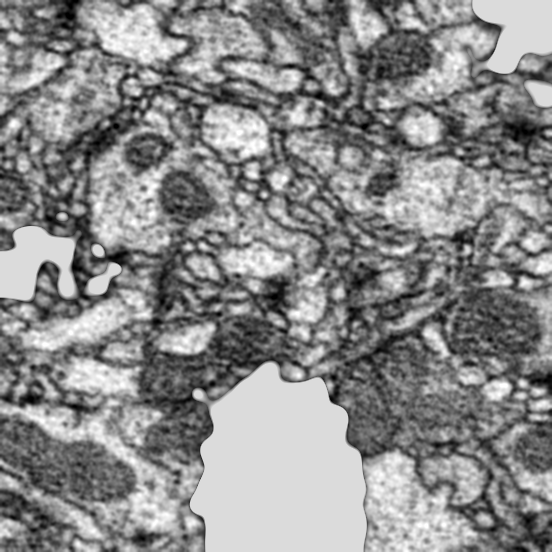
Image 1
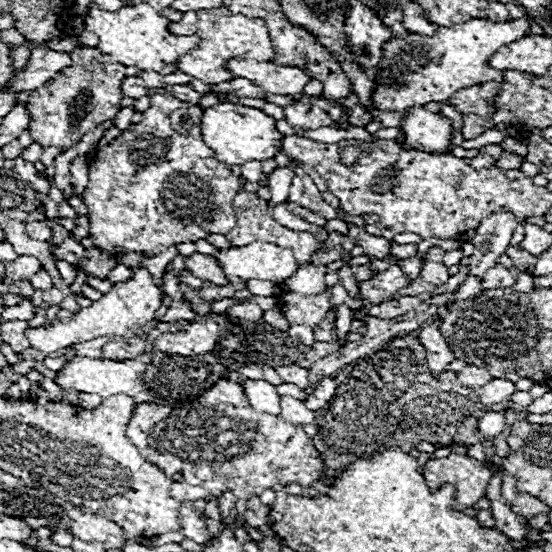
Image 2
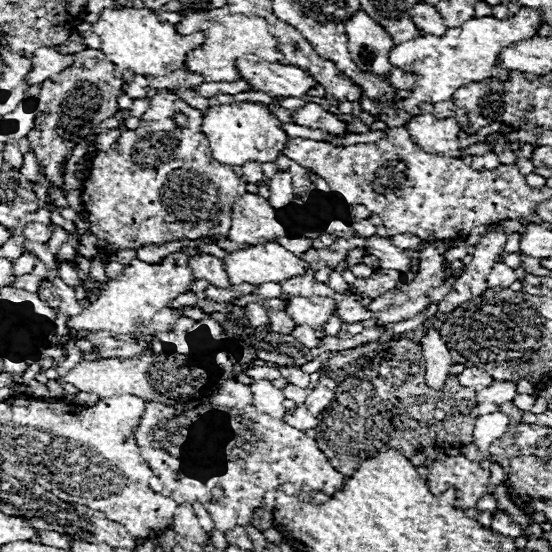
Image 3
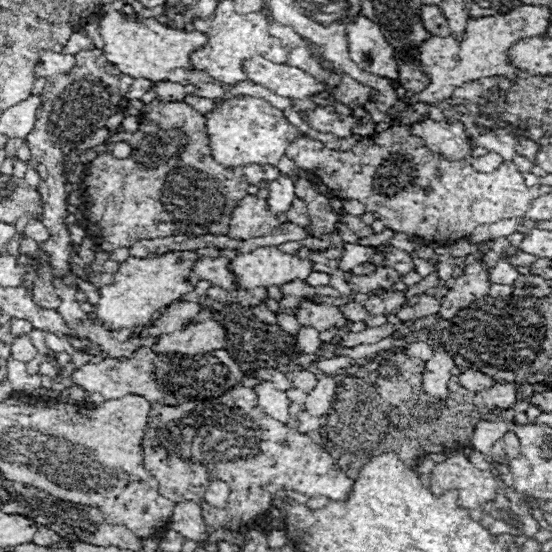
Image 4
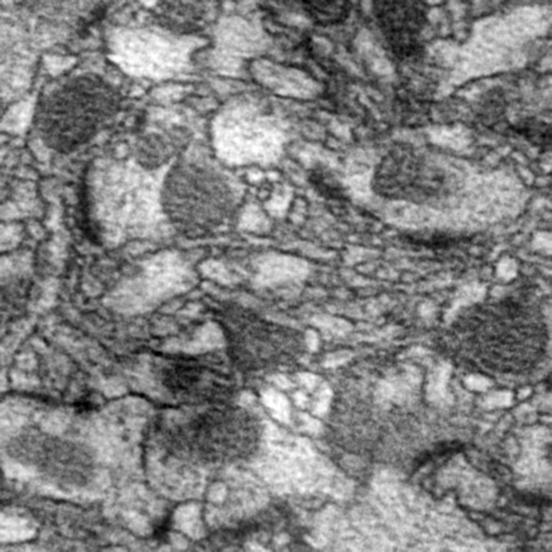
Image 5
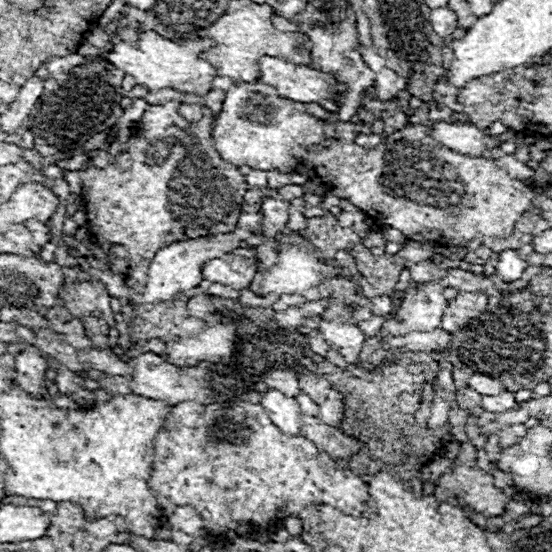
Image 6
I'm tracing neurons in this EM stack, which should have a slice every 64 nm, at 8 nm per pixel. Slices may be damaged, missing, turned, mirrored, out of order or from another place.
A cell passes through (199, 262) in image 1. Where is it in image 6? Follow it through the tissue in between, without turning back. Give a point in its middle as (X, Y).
(237, 269)

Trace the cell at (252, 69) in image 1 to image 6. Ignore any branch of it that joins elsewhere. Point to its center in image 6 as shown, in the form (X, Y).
(300, 84)

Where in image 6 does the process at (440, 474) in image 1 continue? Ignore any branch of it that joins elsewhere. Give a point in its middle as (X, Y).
(473, 484)

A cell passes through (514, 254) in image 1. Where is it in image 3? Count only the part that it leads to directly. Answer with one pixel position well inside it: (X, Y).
(532, 266)

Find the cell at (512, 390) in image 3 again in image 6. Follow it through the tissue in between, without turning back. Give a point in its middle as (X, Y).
(504, 403)

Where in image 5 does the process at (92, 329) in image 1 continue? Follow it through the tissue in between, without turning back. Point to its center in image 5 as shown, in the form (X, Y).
(149, 281)

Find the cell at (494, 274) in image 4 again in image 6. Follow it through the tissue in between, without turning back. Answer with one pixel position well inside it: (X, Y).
(511, 266)

